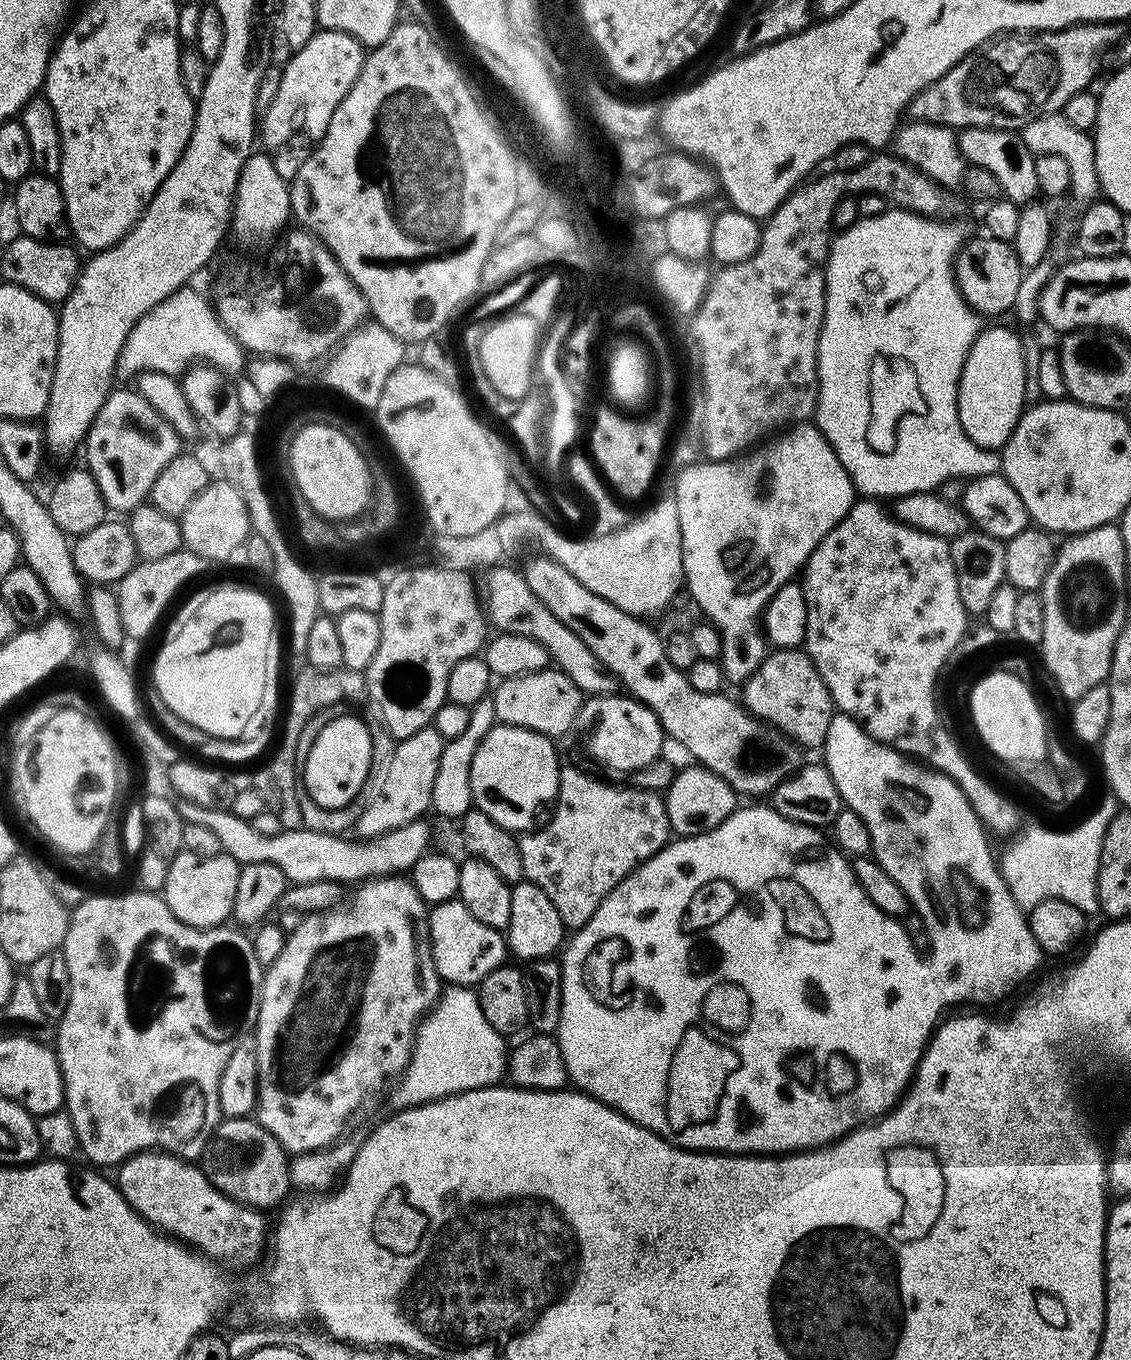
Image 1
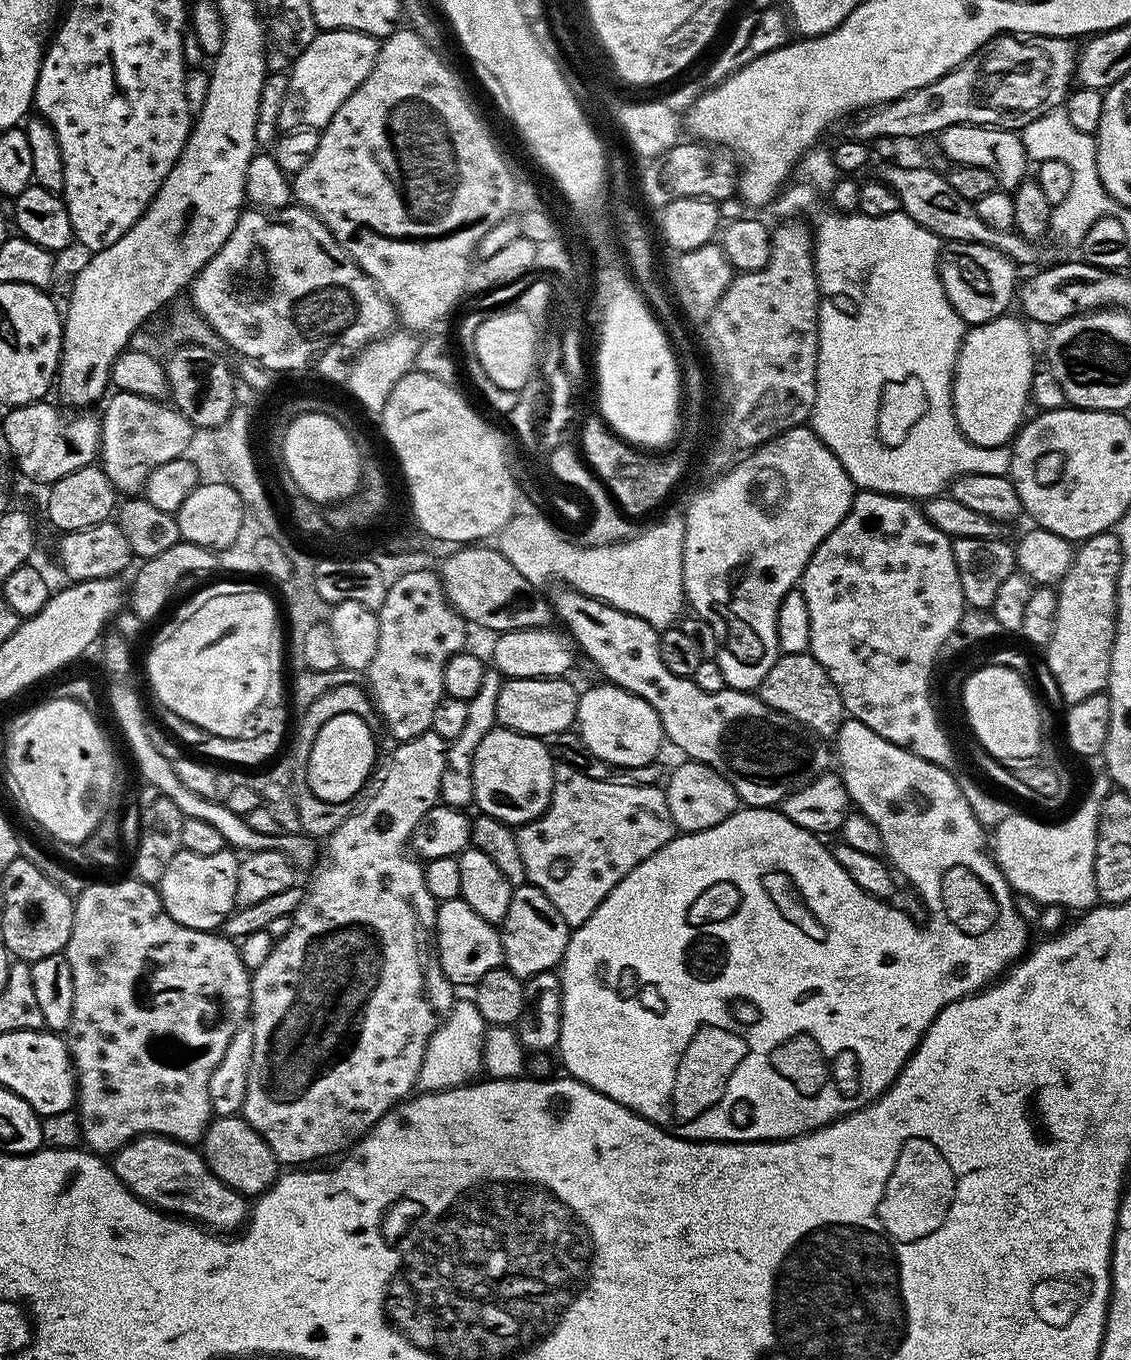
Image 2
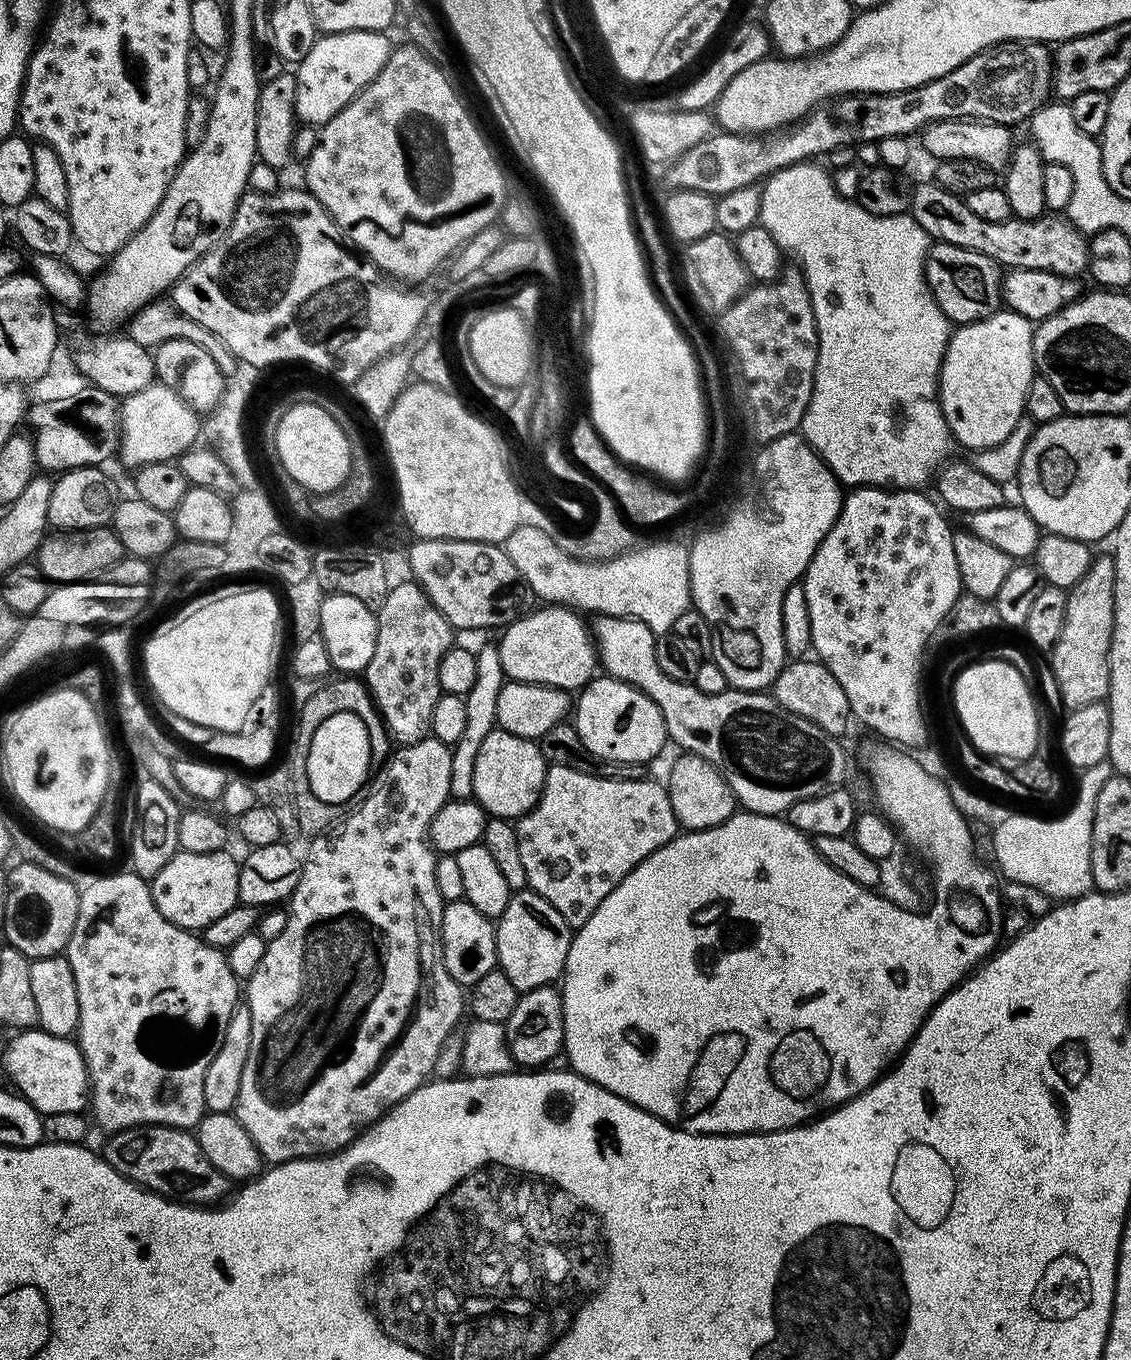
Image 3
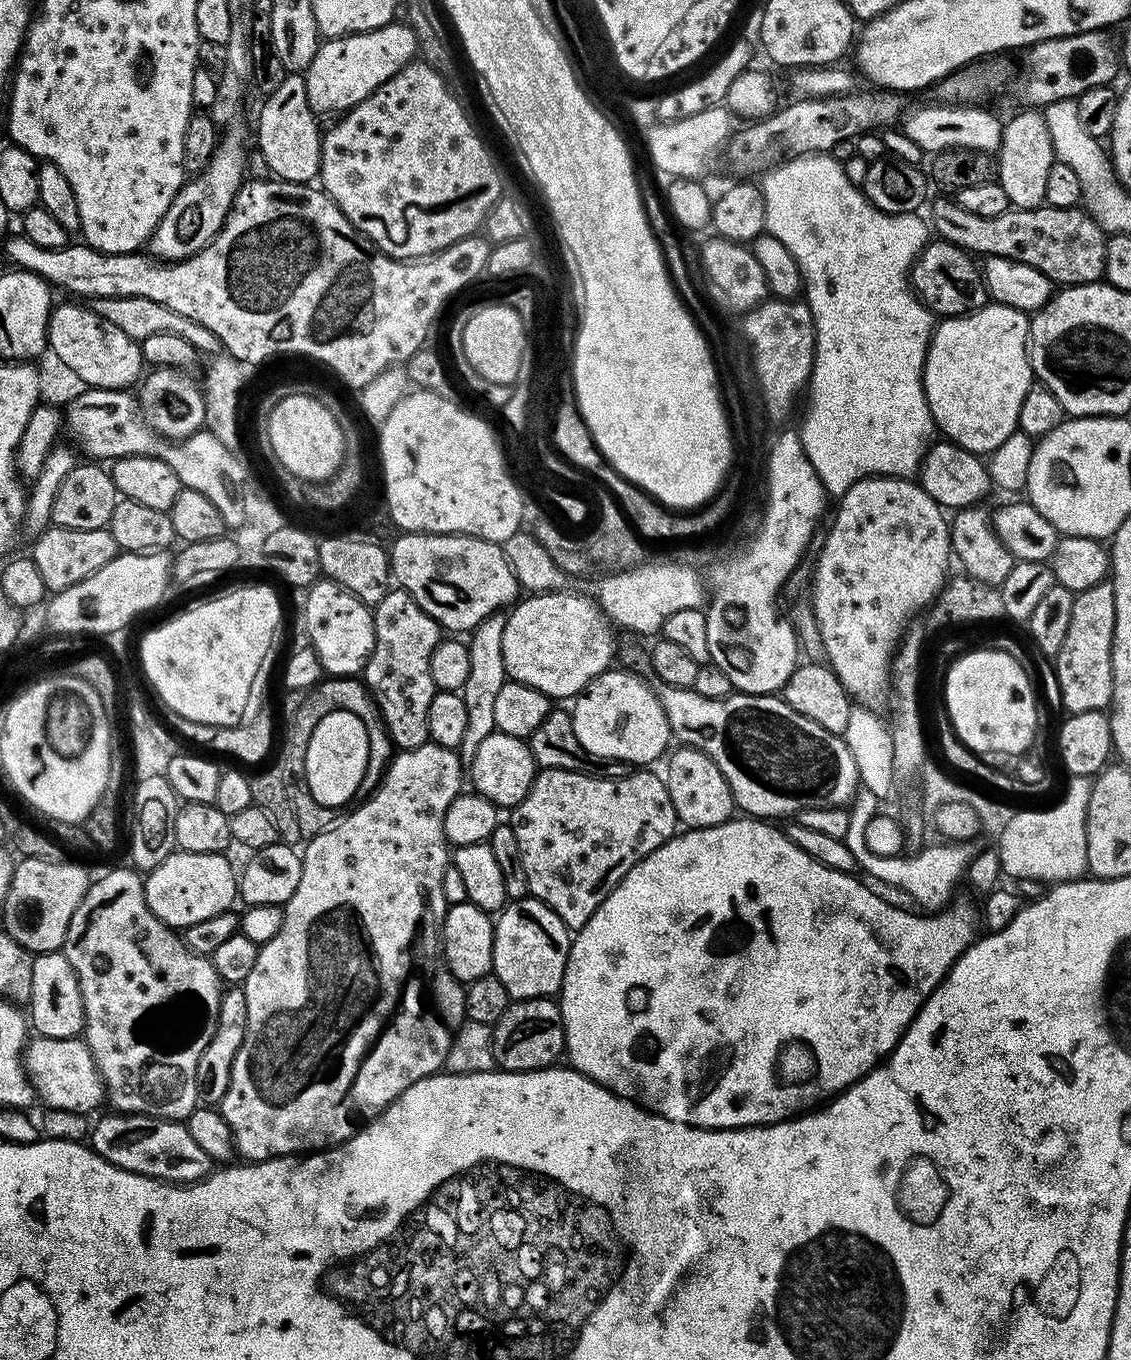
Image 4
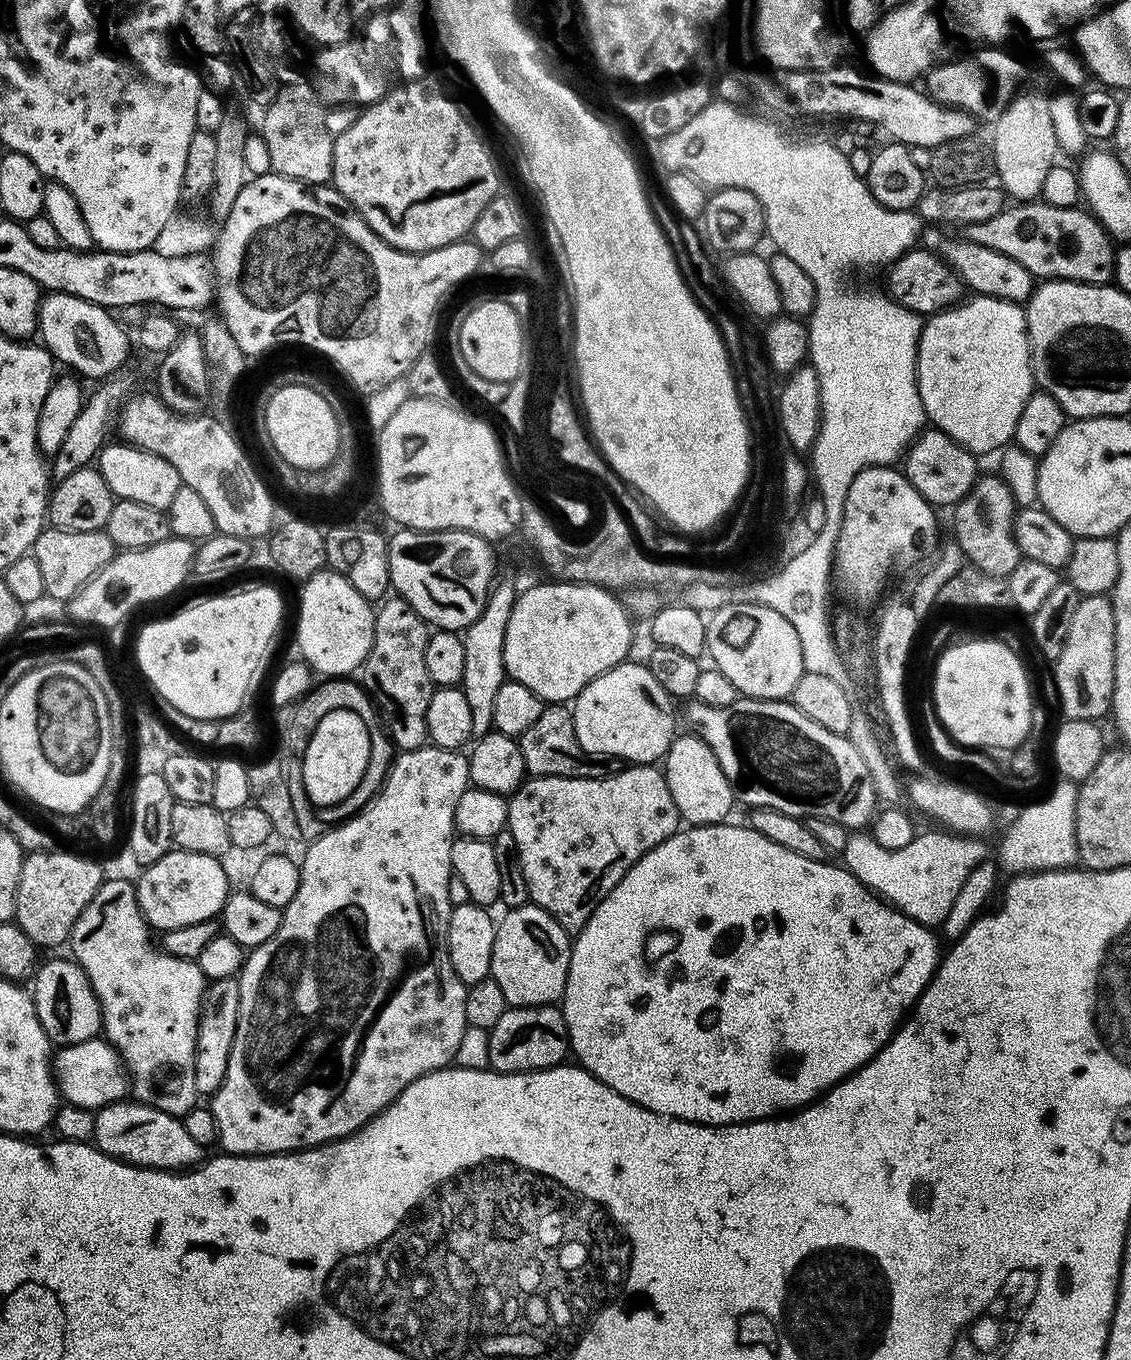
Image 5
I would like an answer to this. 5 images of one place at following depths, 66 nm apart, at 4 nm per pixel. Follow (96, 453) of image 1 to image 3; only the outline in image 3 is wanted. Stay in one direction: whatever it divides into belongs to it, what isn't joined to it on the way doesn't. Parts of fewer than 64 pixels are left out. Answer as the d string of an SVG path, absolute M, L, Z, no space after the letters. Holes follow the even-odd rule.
M153 382L138 394L123 397L118 404L118 460L129 470L144 467L146 464L162 464L175 461L197 443L201 435L201 417L182 399L171 383Z

